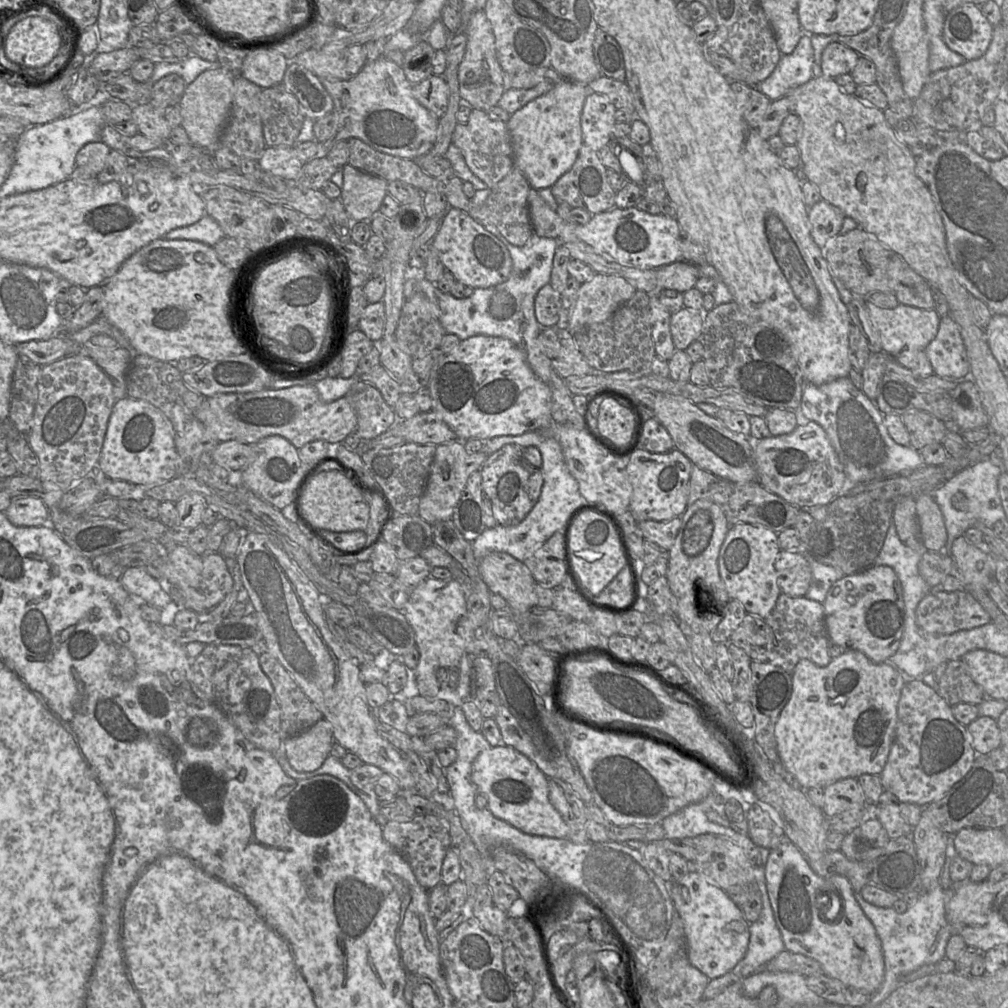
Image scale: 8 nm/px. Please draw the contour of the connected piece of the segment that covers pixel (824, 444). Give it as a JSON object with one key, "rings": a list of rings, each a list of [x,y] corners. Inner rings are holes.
{"rings":[[[814,421],[797,426],[789,434],[753,440],[753,459],[757,481],[800,509],[828,506],[848,487],[843,466],[827,433]]]}

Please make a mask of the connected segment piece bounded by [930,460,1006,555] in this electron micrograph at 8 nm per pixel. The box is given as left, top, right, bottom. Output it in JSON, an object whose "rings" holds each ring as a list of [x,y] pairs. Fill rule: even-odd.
{"rings":[[[982,460],[955,474],[931,492],[930,495],[939,506],[945,522],[947,544],[944,553],[946,555],[950,554],[954,540],[962,537],[965,531],[975,524],[992,528],[997,521],[1006,519],[998,492],[998,478],[1003,472],[1003,467],[994,464],[991,460]],[[956,493],[965,495],[968,501],[967,511],[959,511],[953,507],[952,497]]]}

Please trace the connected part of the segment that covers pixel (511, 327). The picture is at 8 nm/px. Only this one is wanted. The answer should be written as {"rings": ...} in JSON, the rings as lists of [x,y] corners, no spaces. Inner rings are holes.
{"rings":[[[487,219],[476,221],[507,247],[513,265],[510,277],[493,287],[476,288],[473,294],[467,298],[455,298],[450,293],[443,293],[435,283],[425,278],[416,280],[416,291],[421,291],[434,305],[437,310],[437,318],[446,333],[454,334],[460,340],[475,335],[503,337],[519,346],[524,351],[534,373],[550,388],[552,421],[582,429],[583,418],[573,404],[573,394],[564,379],[553,369],[549,358],[544,353],[544,347],[539,341],[539,333],[544,327],[538,323],[534,310],[536,294],[543,286],[550,283],[553,257],[556,249],[562,243],[556,239],[539,237],[533,233],[525,245],[515,246],[507,242],[497,227]]]}

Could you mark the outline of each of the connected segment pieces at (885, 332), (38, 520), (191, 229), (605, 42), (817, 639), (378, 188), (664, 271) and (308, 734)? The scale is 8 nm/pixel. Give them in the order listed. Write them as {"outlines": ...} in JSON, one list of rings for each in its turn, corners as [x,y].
{"outlines":[[[[866,302],[869,319],[879,334],[882,352],[892,356],[897,362],[920,376],[934,374],[932,365],[925,353],[928,344],[935,338],[941,316],[934,309],[920,309],[899,304],[895,308],[879,307]]],[[[37,497],[14,498],[4,514],[11,524],[18,527],[48,527],[48,508]]],[[[205,215],[196,223],[173,229],[163,237],[167,240],[193,240],[213,247],[226,236],[219,224],[210,216]]],[[[600,27],[595,33],[593,55],[600,75],[625,82],[626,70],[621,47],[611,35]]],[[[781,593],[765,622],[769,628],[769,641],[765,645],[769,663],[792,673],[801,659],[807,659],[819,667],[827,666],[832,660],[823,604],[805,596],[790,597]]],[[[350,164],[341,168],[343,185],[340,200],[352,220],[369,221],[379,212],[384,197],[388,194],[388,181],[363,172]]],[[[677,261],[656,270],[658,288],[679,293],[694,288],[699,277],[698,266],[685,261]]],[[[325,719],[309,729],[283,741],[287,760],[297,772],[317,770],[330,755],[334,740],[333,727]]]]}

